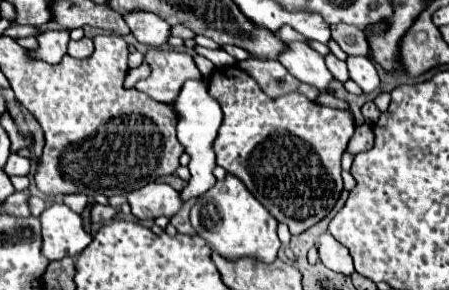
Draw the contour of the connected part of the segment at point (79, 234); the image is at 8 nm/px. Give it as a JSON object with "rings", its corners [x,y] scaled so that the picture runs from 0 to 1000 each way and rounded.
{"rings":[[[140,693],[118,700],[91,734],[96,879],[109,900],[171,886],[198,838],[203,810],[185,790],[185,762]]]}

